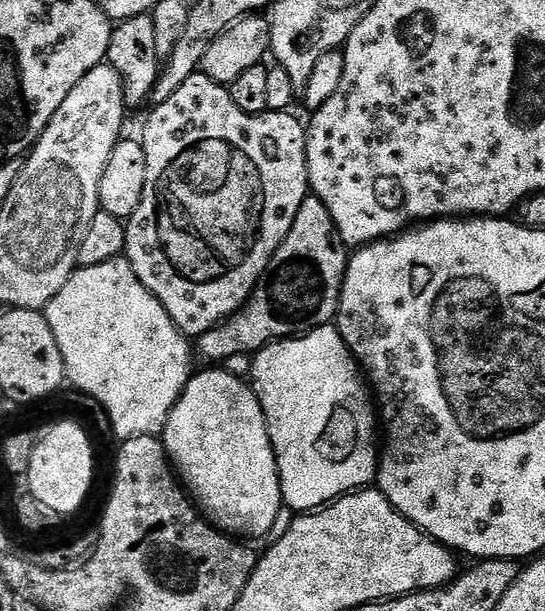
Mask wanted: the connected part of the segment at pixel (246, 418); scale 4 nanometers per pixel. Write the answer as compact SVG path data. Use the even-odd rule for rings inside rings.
M227 369L207 370L211 371L203 371L200 375L199 372L192 374L177 405L169 413L161 432L163 447L182 486L197 504L203 518L224 535L255 541L251 539L259 539L271 530L271 533L276 530L281 519L279 511L284 510L279 470L273 445L269 441L265 413L246 378L230 370L223 371Z

